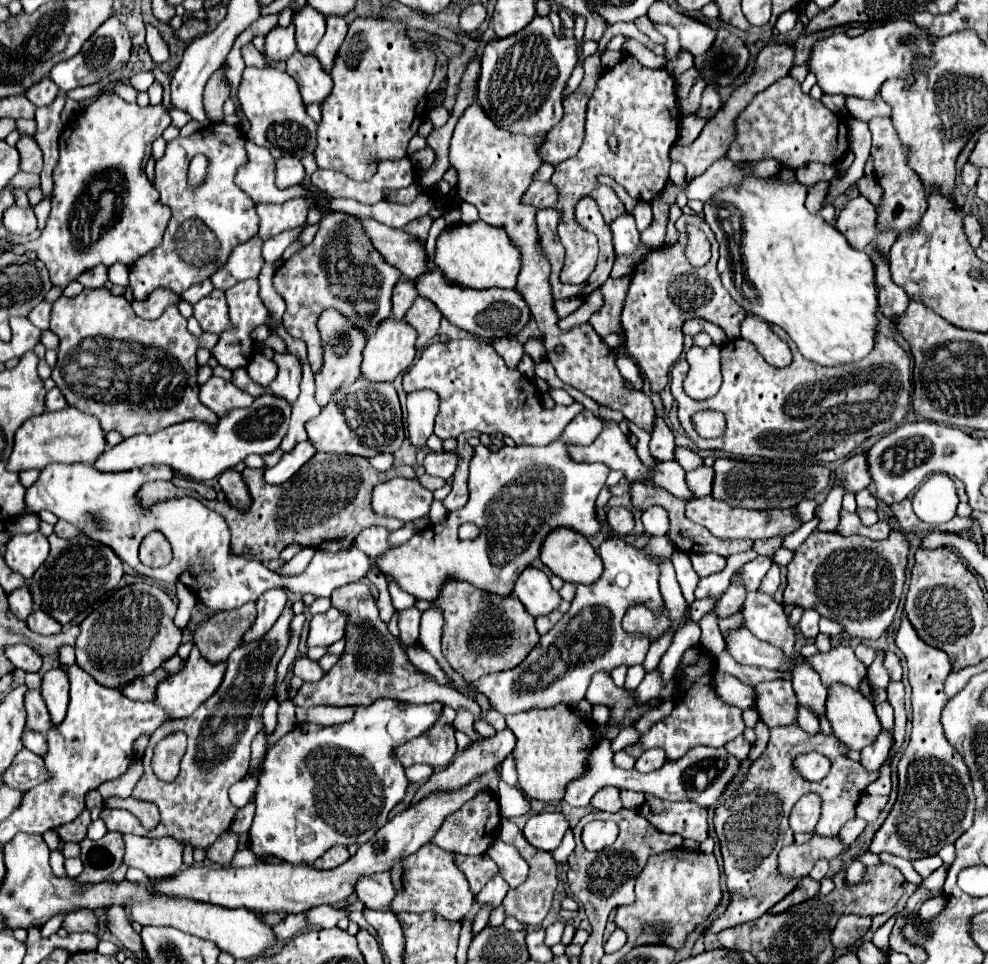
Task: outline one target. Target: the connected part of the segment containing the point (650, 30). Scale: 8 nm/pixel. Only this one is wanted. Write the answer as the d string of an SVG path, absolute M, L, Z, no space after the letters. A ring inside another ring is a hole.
M641 16L641 18L637 18L635 20L635 26L643 32L643 34L647 34L653 42L659 42L659 44L665 44L665 38L653 28L653 22L647 18L647 16Z

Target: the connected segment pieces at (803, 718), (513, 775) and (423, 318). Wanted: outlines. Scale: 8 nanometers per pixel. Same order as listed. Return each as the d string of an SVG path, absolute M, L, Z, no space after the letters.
M799 706L799 726L807 734L819 734L819 720L813 716L813 712L809 712L803 706Z
M507 756L507 760L503 760L501 764L501 776L507 784L511 786L517 786L517 772L515 772L515 760L513 756Z
M417 296L415 298L415 304L407 310L407 316L405 320L417 330L419 338L417 338L417 348L425 348L433 336L437 334L439 330L439 322L441 322L441 312L437 310L437 306L423 298L423 296Z

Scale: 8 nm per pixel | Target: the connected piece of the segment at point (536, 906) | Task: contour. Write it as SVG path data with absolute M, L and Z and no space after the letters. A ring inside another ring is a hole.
M501 820L501 826L499 826L499 838L507 844L513 844L523 860L529 864L529 876L527 880L517 886L515 890L509 890L507 896L505 896L505 914L507 916L515 916L521 924L525 926L539 926L543 922L543 918L547 916L549 908L551 908L551 902L553 902L553 894L555 894L555 888L557 888L557 864L553 860L553 856L549 852L543 852L543 850L537 850L535 846L527 844L523 832L519 830L519 826L511 820Z

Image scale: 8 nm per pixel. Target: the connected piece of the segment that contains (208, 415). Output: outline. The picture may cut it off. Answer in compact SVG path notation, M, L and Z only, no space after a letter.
M85 288L75 298L61 296L53 304L51 326L49 330L59 336L59 358L53 368L51 378L57 388L47 392L47 410L57 412L69 406L93 414L99 418L101 428L111 432L111 428L119 428L117 432L123 438L135 436L139 432L153 434L171 424L179 424L191 418L201 418L205 422L215 422L217 414L211 412L199 400L199 384L197 384L197 360L195 352L203 342L204 347L211 350L219 340L217 334L203 332L201 336L193 336L187 330L187 320L181 316L177 306L171 306L157 320L137 318L127 298L113 296L109 290Z

